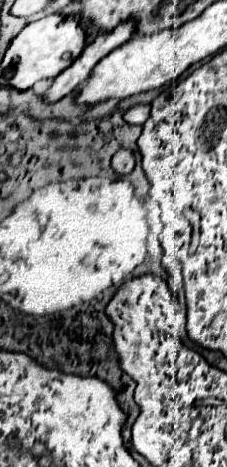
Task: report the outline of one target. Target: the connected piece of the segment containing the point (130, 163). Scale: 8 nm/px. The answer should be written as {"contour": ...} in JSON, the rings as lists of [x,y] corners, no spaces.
{"contour":[[[120,149],[111,159],[111,167],[118,175],[130,173],[135,166],[135,158],[132,151]]]}

